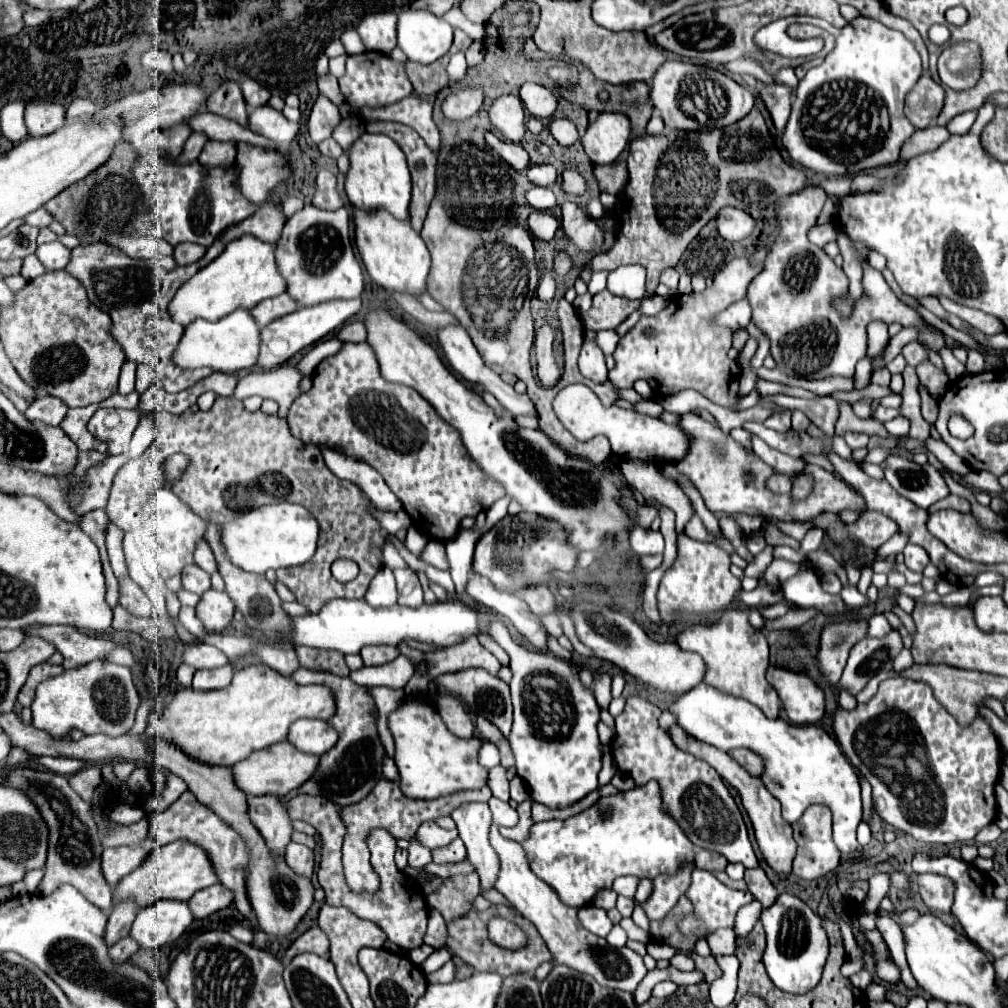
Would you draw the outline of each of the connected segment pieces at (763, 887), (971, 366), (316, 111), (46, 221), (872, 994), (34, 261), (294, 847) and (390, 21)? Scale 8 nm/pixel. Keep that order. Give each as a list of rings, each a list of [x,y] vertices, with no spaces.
[[[754,868],[754,870],[746,870],[744,874],[744,880],[748,884],[748,890],[752,892],[752,896],[762,904],[762,908],[766,906],[772,906],[778,892],[776,888],[772,886],[772,882],[766,878],[764,870],[762,868]]]
[[[968,350],[966,370],[968,370],[970,374],[980,374],[980,372],[984,372],[984,358],[982,358],[980,352],[976,352],[976,350]]]
[[[320,94],[318,100],[314,102],[314,108],[312,108],[312,114],[310,114],[310,120],[308,120],[310,138],[314,142],[322,142],[324,138],[330,138],[334,126],[340,120],[342,120],[342,116],[338,112],[338,106],[332,104],[326,96]]]
[[[38,208],[36,212],[32,212],[30,216],[26,216],[26,222],[32,226],[50,226],[54,222],[54,218],[46,212],[46,208]]]
[[[874,980],[874,982],[872,982],[864,992],[866,992],[868,1000],[884,1000],[888,990],[886,990],[886,986],[882,986],[880,982],[876,982],[876,980]]]
[[[30,254],[28,258],[22,260],[22,270],[20,270],[20,274],[22,274],[26,280],[32,280],[32,278],[44,274],[44,272],[46,272],[46,268],[42,268],[42,262],[38,260],[36,254]]]
[[[290,842],[288,848],[286,848],[286,864],[298,872],[298,876],[306,876],[306,878],[312,878],[314,874],[314,854],[310,848],[302,846],[302,844],[296,844],[296,842]]]
[[[392,12],[370,14],[358,24],[356,30],[368,50],[390,54],[396,46],[396,14]]]

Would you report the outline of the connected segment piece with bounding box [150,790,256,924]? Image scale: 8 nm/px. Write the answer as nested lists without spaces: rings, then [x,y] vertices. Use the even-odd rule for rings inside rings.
[[[186,790],[166,812],[152,814],[150,838],[154,838],[160,846],[166,846],[174,840],[190,840],[192,844],[198,844],[206,852],[206,856],[210,856],[210,864],[214,864],[214,874],[218,876],[218,882],[224,888],[232,890],[232,894],[234,894],[232,904],[236,906],[236,910],[240,914],[244,914],[252,924],[256,924],[256,920],[252,916],[250,900],[246,898],[246,872],[248,872],[248,862],[250,862],[246,840],[242,840],[242,836],[238,836],[238,832],[234,832],[234,828],[230,828],[230,824],[220,820],[220,816],[210,812],[210,808],[206,808],[206,804],[198,802],[190,790]]]

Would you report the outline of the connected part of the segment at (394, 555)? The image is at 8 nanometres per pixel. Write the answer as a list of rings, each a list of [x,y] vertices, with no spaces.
[[[386,544],[386,546],[384,546],[384,564],[390,566],[392,570],[396,570],[396,568],[408,568],[408,564],[406,564],[404,558],[398,554],[398,550],[394,548],[394,544]]]

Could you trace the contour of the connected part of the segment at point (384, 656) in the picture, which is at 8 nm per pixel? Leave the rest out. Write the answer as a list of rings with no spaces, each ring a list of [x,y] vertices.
[[[376,644],[376,646],[362,648],[360,656],[362,656],[366,666],[380,666],[380,664],[386,664],[386,662],[392,662],[394,658],[398,658],[400,652],[398,652],[398,646],[390,648],[384,644]]]

